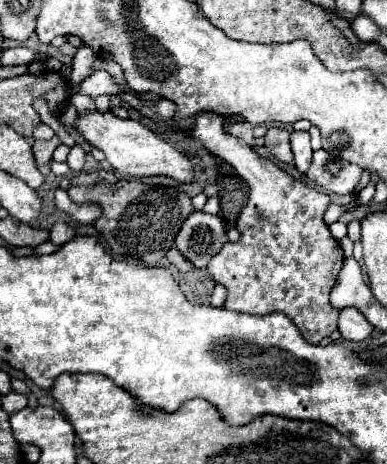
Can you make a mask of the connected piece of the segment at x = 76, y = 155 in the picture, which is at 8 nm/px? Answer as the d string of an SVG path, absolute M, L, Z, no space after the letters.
M75 145L75 147L71 149L71 153L69 153L67 165L69 165L73 171L81 171L81 169L83 169L83 163L85 163L85 151L83 151L79 145Z

